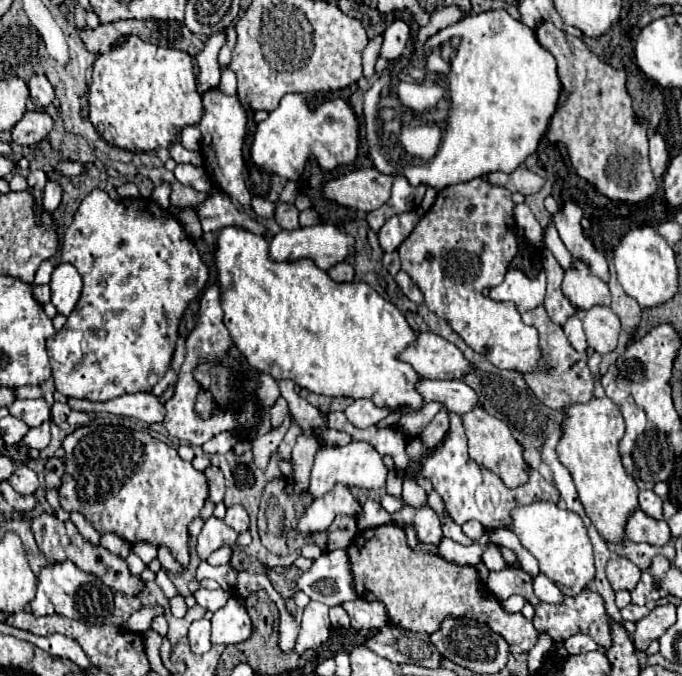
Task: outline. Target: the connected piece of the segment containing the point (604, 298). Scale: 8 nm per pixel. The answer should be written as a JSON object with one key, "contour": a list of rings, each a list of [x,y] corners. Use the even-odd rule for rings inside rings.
{"contour":[[[579,259],[575,261],[575,267],[571,271],[565,271],[563,293],[575,307],[583,311],[587,311],[593,305],[605,305],[605,307],[611,305],[611,291],[607,283],[597,279],[589,271],[589,267],[585,267],[585,263],[581,263]]]}

